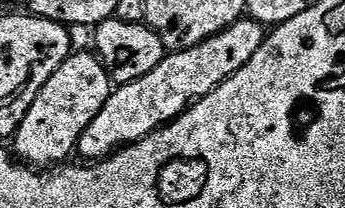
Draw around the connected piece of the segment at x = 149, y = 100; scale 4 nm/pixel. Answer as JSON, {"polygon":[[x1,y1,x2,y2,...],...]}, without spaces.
{"polygon":[[245,16,202,44,191,46,188,50,165,53,162,64,158,64,154,72,146,72,146,76,117,85,113,89,102,112,98,112,86,132,82,132,78,147,78,154,84,157,81,159,103,160,117,150,131,146,133,142,141,142,154,131,163,129,199,98,204,98,214,92,214,88,230,80,230,76,238,72,238,68,246,68,246,64,250,64,250,56,254,56,254,52,262,48,265,37,264,23]]}

